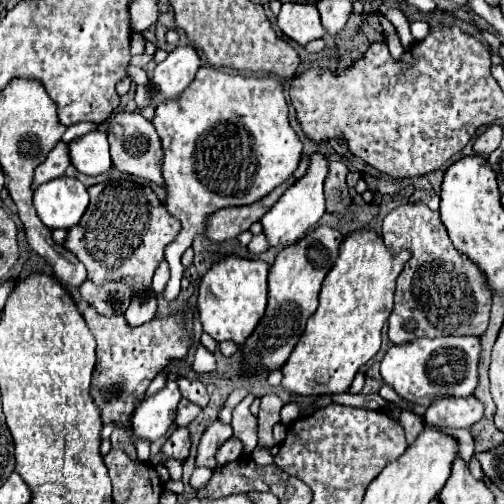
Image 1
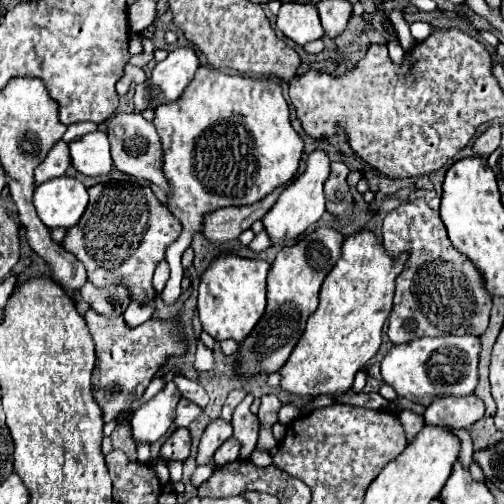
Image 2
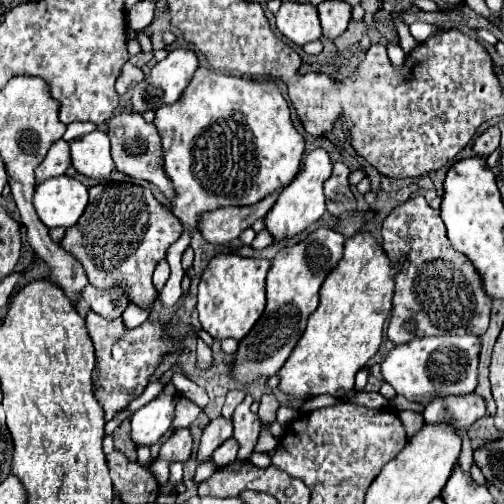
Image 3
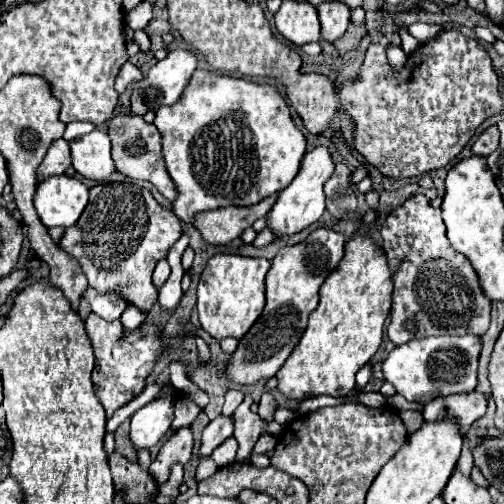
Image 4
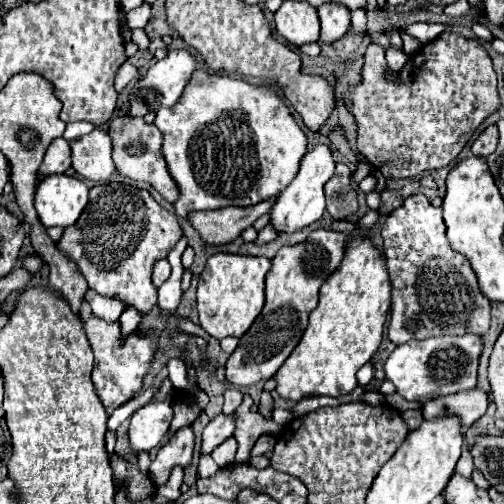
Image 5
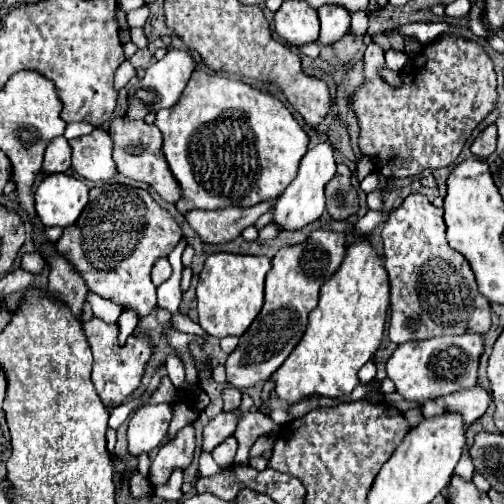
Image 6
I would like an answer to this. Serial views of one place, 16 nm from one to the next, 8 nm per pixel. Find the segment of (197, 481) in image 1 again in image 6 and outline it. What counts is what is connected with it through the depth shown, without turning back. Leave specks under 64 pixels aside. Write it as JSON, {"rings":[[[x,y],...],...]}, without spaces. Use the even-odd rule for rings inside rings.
{"rings":[[[202,452],[200,454],[200,470],[198,472],[200,472],[200,476],[212,476],[216,472],[222,472],[222,468],[214,462],[210,452]]]}

